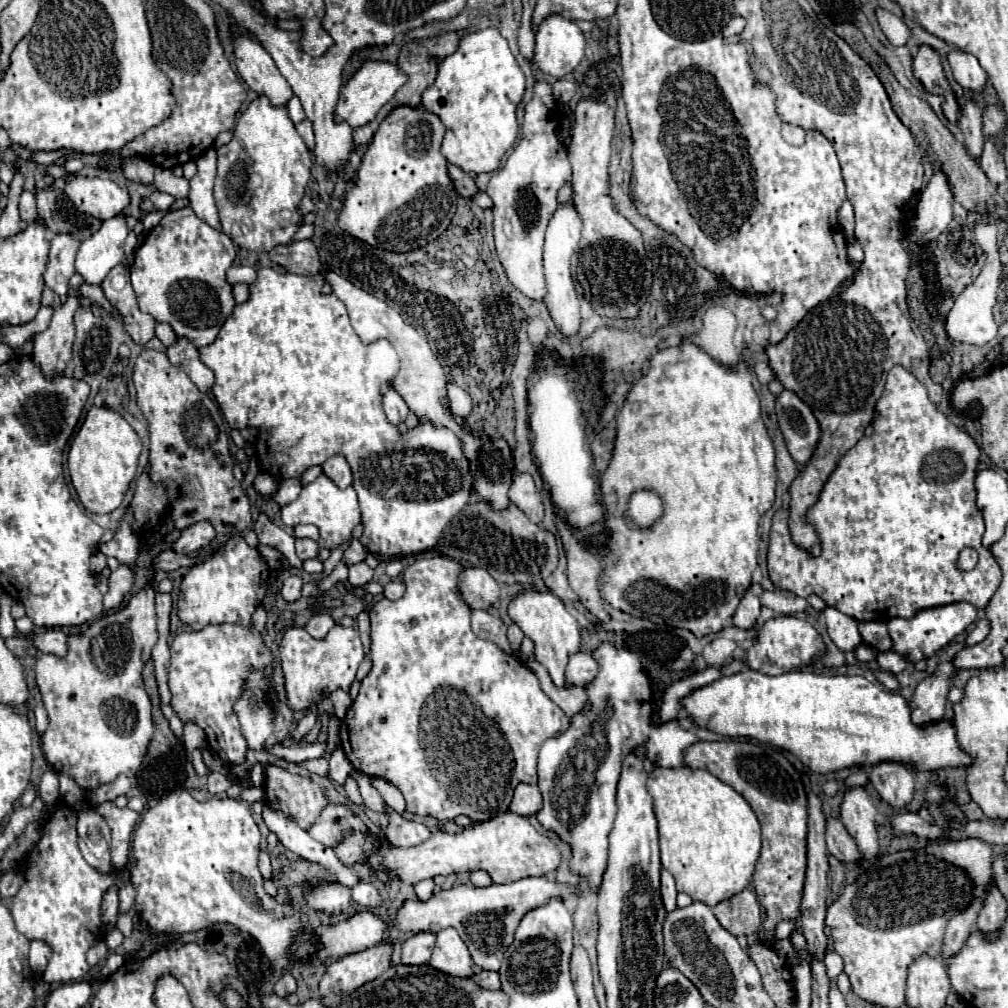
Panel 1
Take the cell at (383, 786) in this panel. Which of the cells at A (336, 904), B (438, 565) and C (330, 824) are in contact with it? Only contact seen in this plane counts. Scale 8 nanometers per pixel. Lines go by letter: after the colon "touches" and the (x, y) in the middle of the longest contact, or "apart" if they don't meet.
A: apart
B: touches (394, 786)
C: apart

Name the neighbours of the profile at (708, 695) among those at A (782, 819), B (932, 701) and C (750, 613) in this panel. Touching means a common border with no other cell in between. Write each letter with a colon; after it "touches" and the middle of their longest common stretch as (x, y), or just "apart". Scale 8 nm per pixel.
A: touches (771, 745)
B: touches (917, 724)
C: apart

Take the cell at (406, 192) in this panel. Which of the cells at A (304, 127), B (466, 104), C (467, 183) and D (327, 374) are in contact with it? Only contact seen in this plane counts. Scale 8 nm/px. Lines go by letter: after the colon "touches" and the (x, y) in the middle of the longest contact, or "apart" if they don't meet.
A: apart
B: touches (444, 128)
C: touches (451, 180)
D: apart

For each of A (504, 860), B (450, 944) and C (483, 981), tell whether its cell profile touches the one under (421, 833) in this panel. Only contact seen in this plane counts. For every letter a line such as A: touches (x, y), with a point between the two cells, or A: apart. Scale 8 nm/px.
A: touches (407, 846)
B: apart
C: apart

